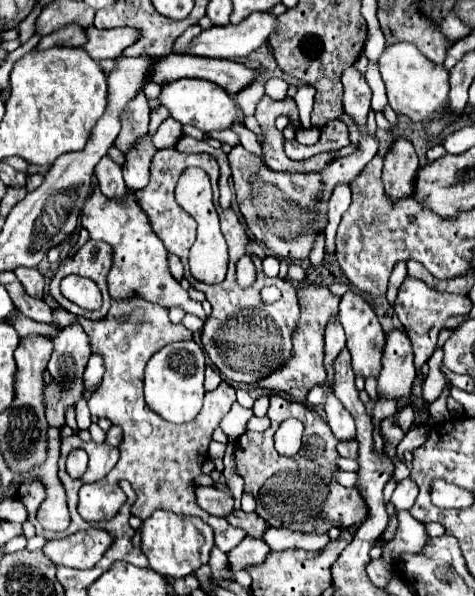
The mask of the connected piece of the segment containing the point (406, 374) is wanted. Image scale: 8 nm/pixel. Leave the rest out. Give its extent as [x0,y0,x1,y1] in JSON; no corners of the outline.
[378,330,416,398]

